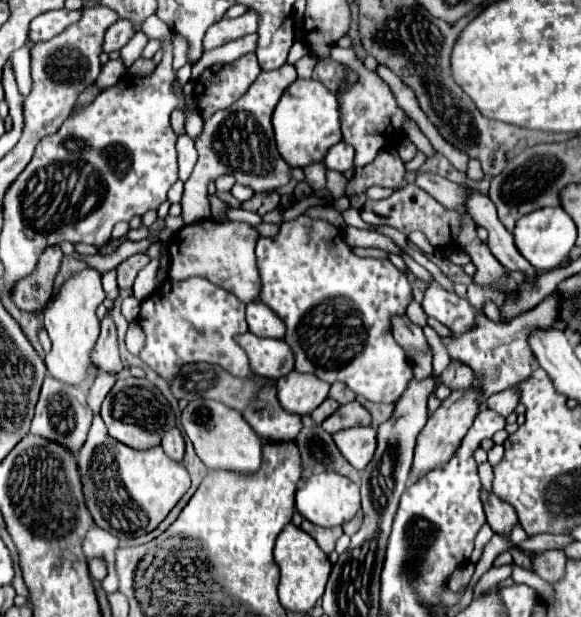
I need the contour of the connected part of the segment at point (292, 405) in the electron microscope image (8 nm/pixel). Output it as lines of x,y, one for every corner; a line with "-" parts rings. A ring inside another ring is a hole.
291,372
277,380
277,398
281,406
299,416
313,412
329,394
329,384
319,380
317,376
305,376
299,372

